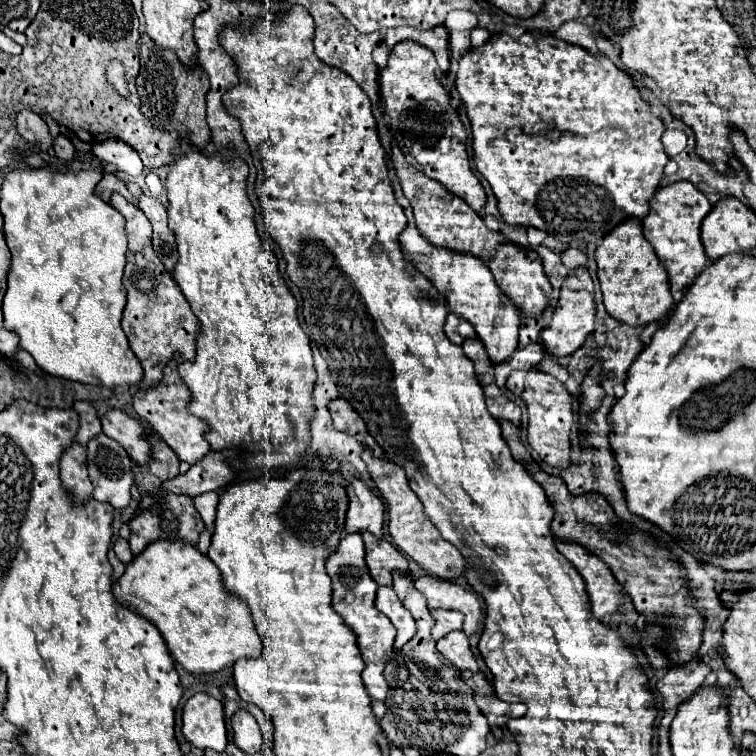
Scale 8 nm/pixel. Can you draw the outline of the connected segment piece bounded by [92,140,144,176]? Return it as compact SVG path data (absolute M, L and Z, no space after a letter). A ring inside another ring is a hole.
M106 140L106 142L100 142L100 144L94 144L92 146L94 154L106 162L106 164L114 164L118 166L118 170L122 172L128 172L132 176L140 176L144 166L142 166L142 160L138 158L138 154L124 142L118 142L118 140Z

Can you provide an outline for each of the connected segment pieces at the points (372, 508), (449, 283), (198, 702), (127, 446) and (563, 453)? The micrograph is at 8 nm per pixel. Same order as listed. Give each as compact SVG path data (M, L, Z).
M352 480L348 484L350 508L346 514L346 532L372 532L376 538L382 538L382 522L384 522L384 504L380 498L362 482Z
M410 204L404 206L404 212L408 218L408 226L398 238L404 256L418 268L418 272L422 272L436 286L438 292L442 292L442 296L446 298L448 310L456 316L464 316L464 320L468 320L474 326L492 364L500 364L500 362L508 360L518 346L520 310L514 306L514 302L508 296L504 300L502 290L494 284L492 272L480 258L476 258L472 254L460 254L460 252L452 252L448 248L434 246L418 232Z
M208 694L190 696L182 710L182 734L196 748L224 752L228 734L220 700L210 698Z
M108 410L102 416L102 432L114 438L136 464L146 464L150 458L150 448L144 448L144 428L138 420L130 418L122 410Z
M514 370L506 382L506 388L522 398L528 406L528 444L538 452L538 456L556 468L570 466L570 448L572 448L572 430L576 426L574 420L574 400L570 392L558 382L554 376L538 372L538 370Z

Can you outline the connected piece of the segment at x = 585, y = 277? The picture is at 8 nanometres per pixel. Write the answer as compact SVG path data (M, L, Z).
M576 268L574 274L566 276L562 284L552 322L540 332L540 342L544 344L544 352L552 356L570 356L572 352L576 352L594 330L594 314L596 314L596 306L594 306L592 278L586 268Z

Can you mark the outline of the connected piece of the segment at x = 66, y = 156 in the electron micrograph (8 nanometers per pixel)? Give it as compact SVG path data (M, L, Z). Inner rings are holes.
M58 134L58 136L54 138L52 148L54 148L56 156L58 156L60 160L64 160L64 162L70 162L70 160L74 158L74 148L72 148L72 142L70 142L70 138L66 138L64 134Z

